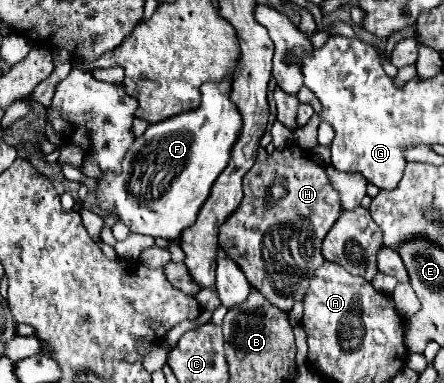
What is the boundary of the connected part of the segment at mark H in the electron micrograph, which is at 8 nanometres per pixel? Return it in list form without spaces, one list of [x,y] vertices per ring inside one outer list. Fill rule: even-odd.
[[[295,143],[285,149],[275,149],[273,153],[267,153],[263,147],[257,153],[255,165],[245,173],[243,177],[243,201],[237,211],[225,219],[221,229],[221,249],[247,273],[247,281],[257,287],[273,305],[277,305],[283,311],[291,311],[293,303],[303,299],[309,287],[309,277],[313,277],[313,269],[319,269],[325,263],[325,257],[321,257],[321,243],[325,239],[325,233],[333,227],[333,223],[339,217],[341,199],[339,193],[329,185],[325,167],[321,167],[309,151],[297,147]],[[275,183],[281,183],[285,193],[283,197],[273,197]]]

